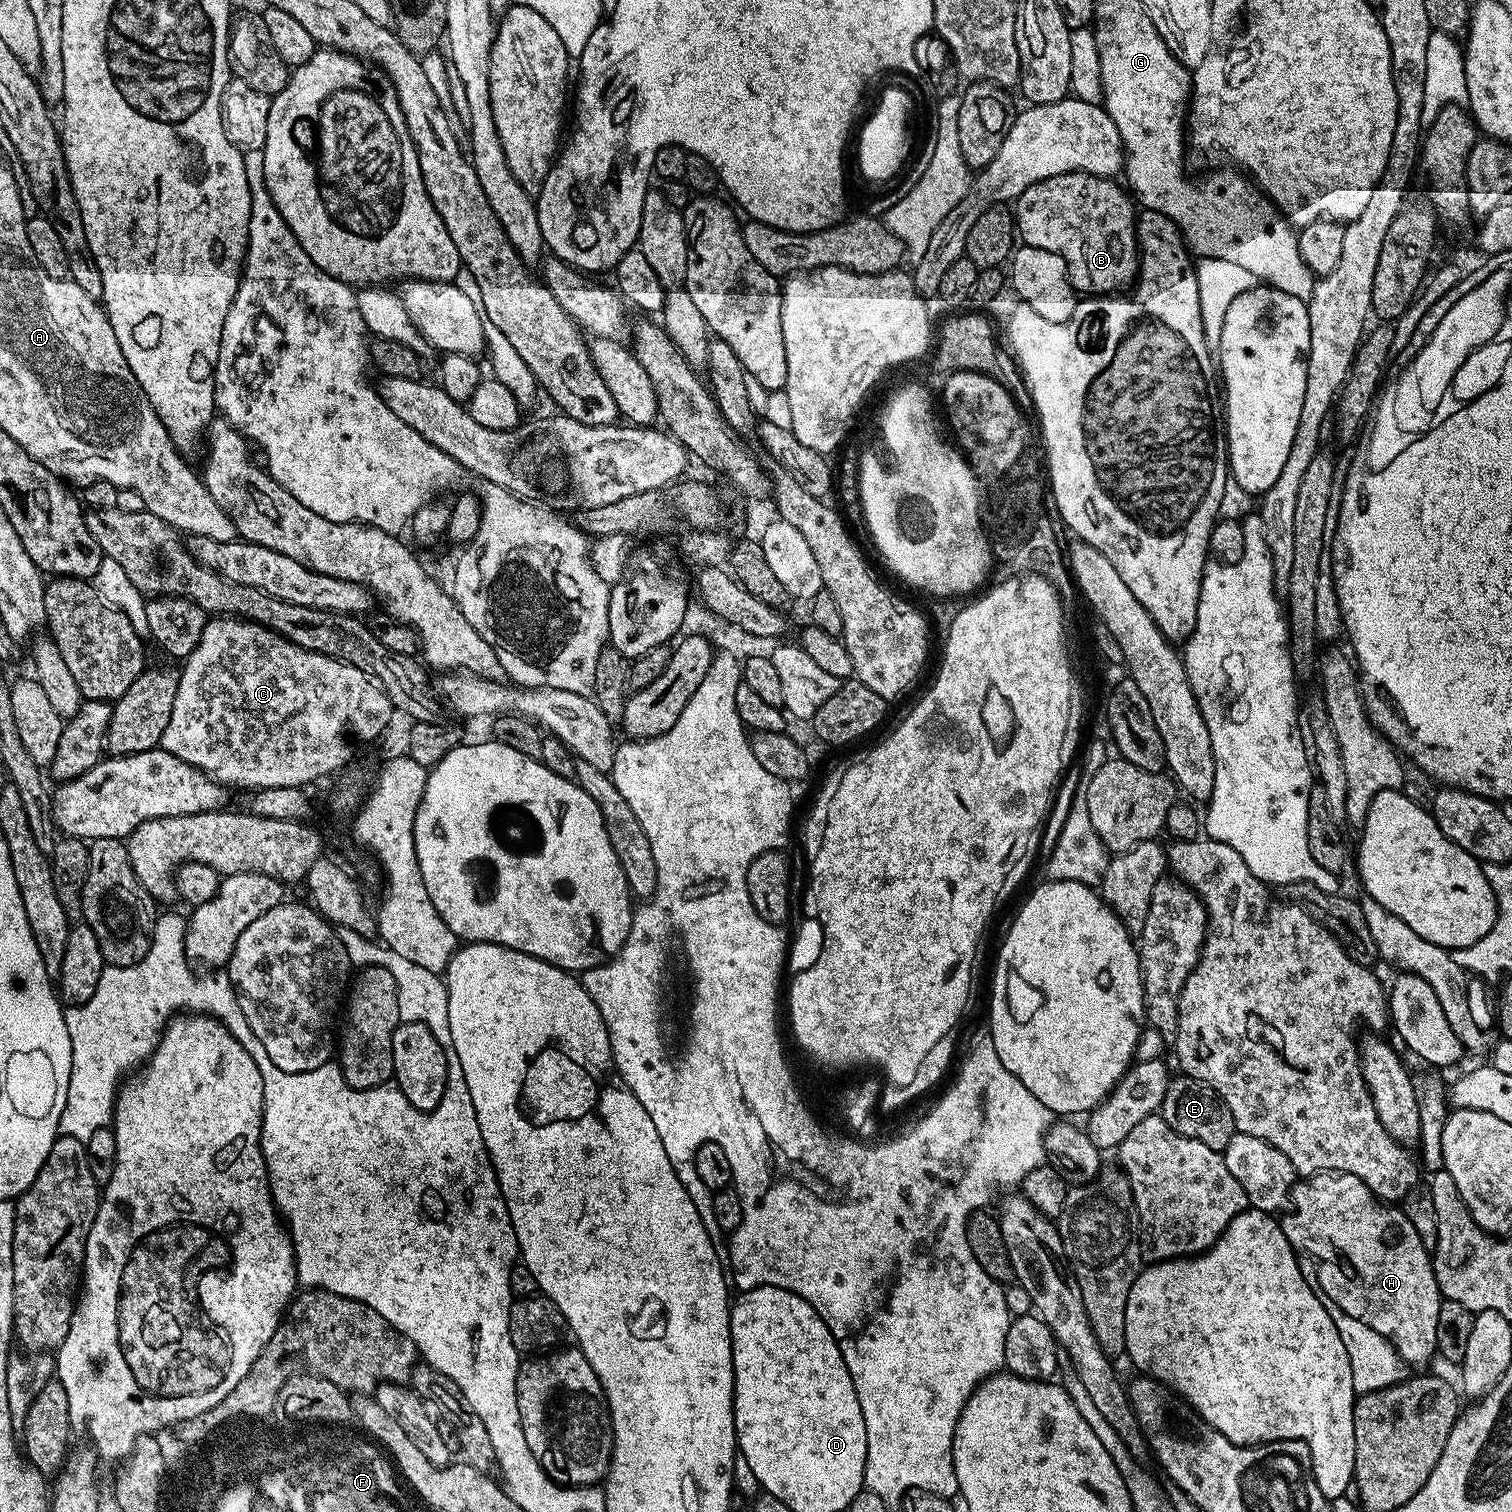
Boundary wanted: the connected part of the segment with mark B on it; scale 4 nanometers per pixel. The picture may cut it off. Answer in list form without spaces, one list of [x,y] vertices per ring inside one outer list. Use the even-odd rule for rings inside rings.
[[[1064,173],[1030,186],[1014,204],[1016,208],[1014,228],[1019,239],[1027,247],[1050,250],[1061,256],[1068,264],[1068,279],[1080,294],[1116,294],[1127,289],[1138,276],[1140,267],[1140,253],[1136,239],[1138,212],[1134,207],[1133,197],[1115,183],[1117,183],[1115,179],[1091,176],[1090,173]]]

